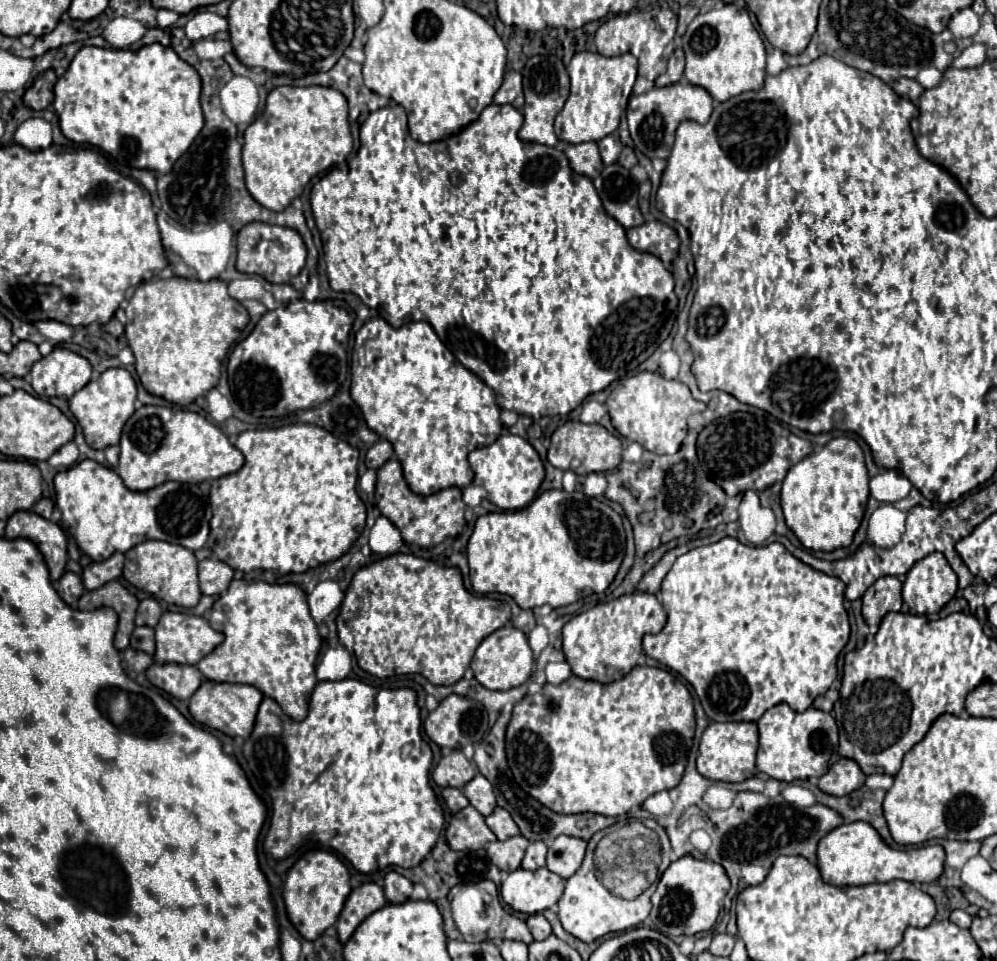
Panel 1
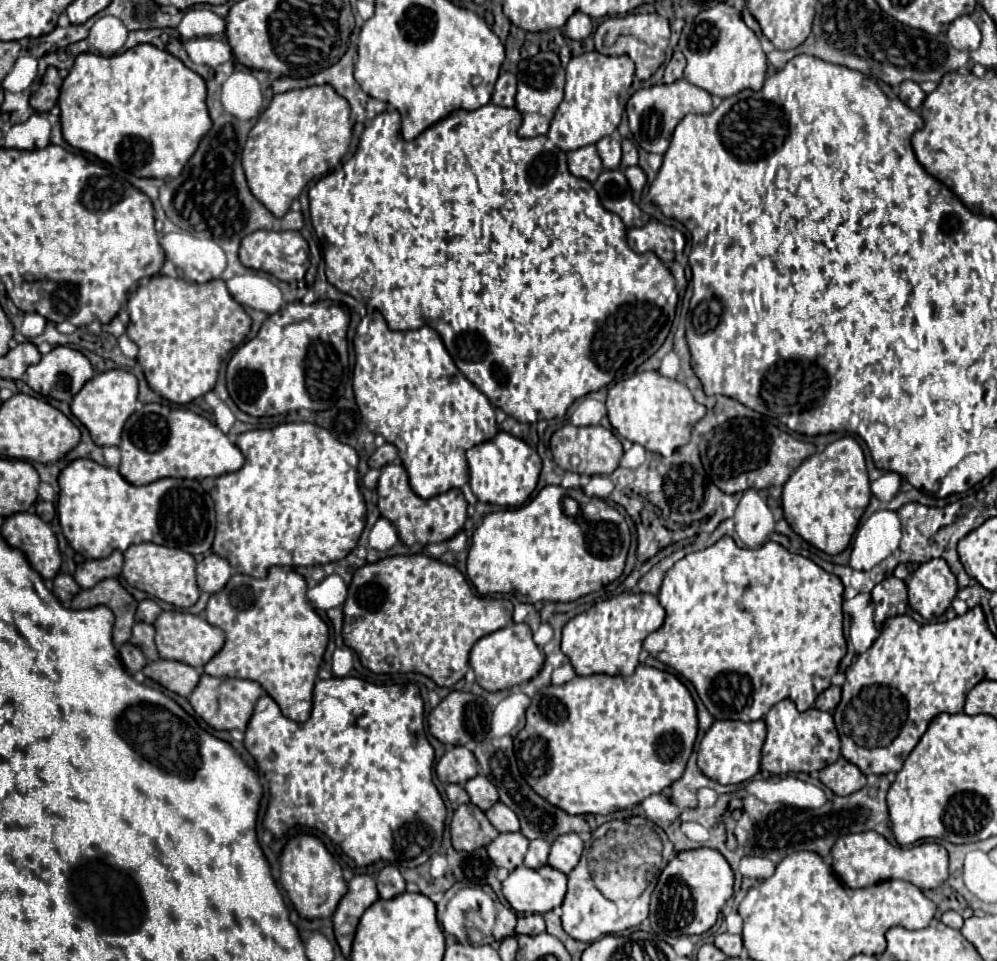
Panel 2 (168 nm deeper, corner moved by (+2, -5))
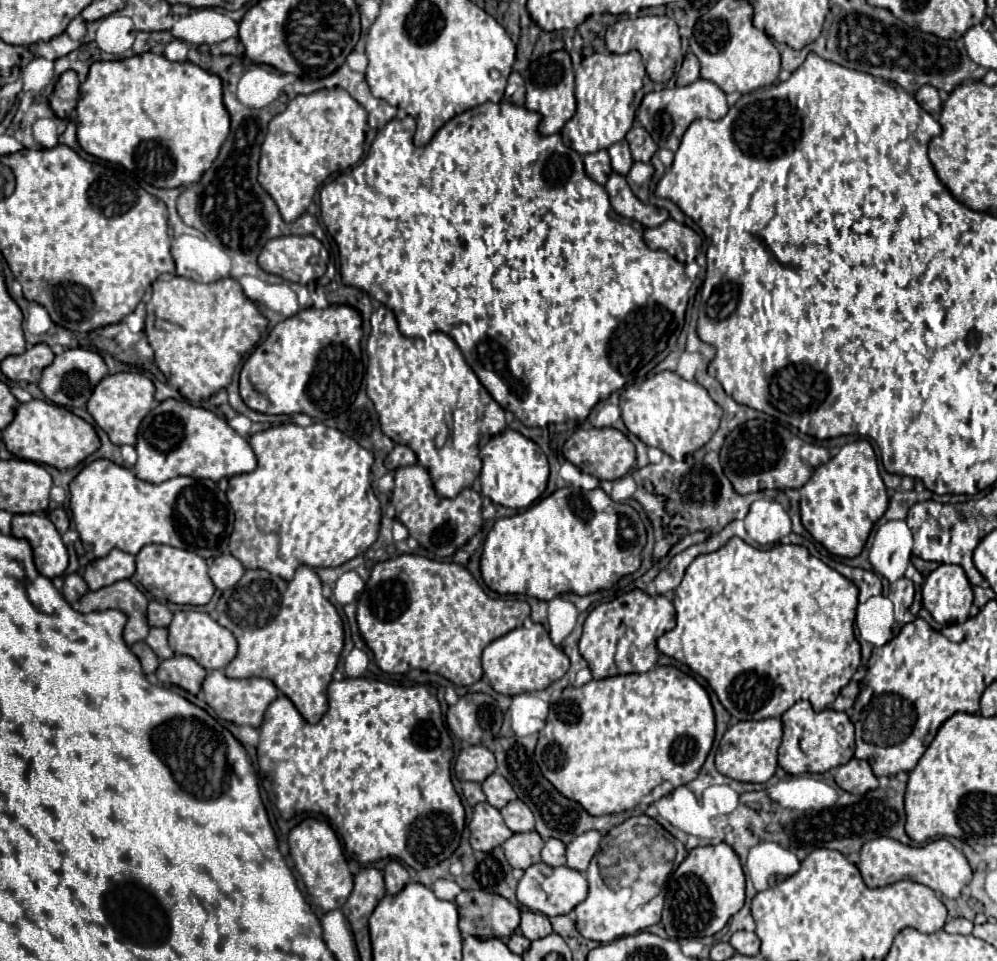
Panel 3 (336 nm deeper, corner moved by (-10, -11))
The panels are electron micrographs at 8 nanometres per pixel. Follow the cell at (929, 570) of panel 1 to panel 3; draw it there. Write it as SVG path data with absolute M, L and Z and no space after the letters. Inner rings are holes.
M940 564L922 586L924 608L938 624L962 624L972 608L972 584L962 566Z

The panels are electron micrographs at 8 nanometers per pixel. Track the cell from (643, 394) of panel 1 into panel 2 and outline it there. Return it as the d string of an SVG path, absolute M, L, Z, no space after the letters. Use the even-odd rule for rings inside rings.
M638 372L615 383L608 388L606 400L612 428L622 438L636 442L648 452L656 452L664 458L672 456L676 448L690 440L694 424L706 414L706 408L692 398L690 390L682 386L682 382L662 378L658 372Z

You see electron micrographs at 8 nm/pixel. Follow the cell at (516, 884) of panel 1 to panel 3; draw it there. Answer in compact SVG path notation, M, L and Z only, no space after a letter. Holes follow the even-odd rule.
M538 862L538 864L532 864L530 868L524 870L524 876L522 880L518 882L518 902L534 912L540 912L548 918L554 918L554 916L562 916L562 914L568 914L576 904L580 904L586 894L588 894L588 882L584 878L582 872L574 870L574 868L568 868L568 866L558 866L558 868L552 868L544 862Z

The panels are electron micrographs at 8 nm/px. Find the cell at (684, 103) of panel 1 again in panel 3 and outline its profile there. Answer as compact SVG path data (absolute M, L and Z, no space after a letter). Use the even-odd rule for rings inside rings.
M700 78L700 80L696 80L694 84L688 84L688 86L676 86L676 88L666 88L666 90L660 90L660 92L646 94L642 104L640 104L638 118L640 118L642 126L650 132L650 136L654 138L658 148L668 148L668 150L676 152L686 128L694 120L698 120L698 118L720 120L720 118L726 116L726 112L728 112L726 94L714 82Z

